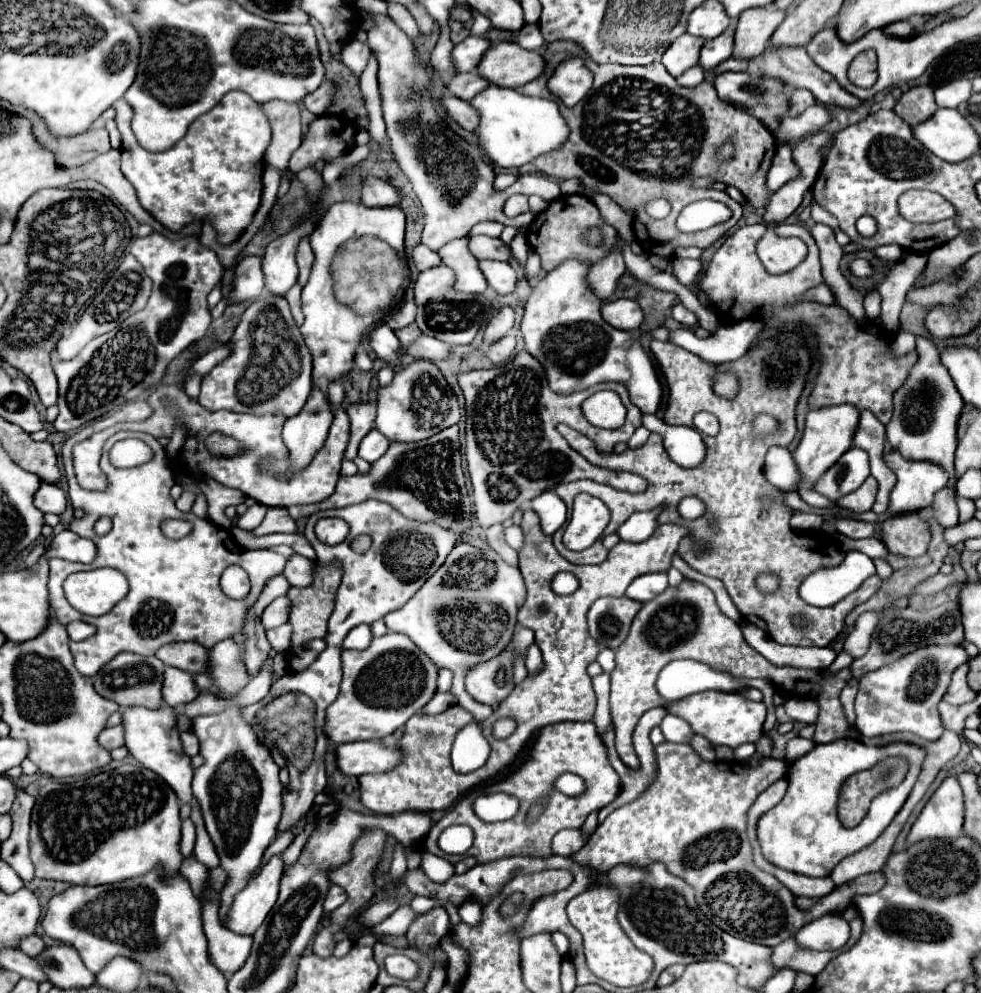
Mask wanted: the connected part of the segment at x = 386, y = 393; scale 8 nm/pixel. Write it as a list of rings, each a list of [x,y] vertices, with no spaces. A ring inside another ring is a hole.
[[[413,361],[395,373],[389,387],[379,389],[379,405],[375,427],[389,439],[399,443],[415,443],[433,437],[435,433],[459,421],[459,403],[443,373],[427,361]]]

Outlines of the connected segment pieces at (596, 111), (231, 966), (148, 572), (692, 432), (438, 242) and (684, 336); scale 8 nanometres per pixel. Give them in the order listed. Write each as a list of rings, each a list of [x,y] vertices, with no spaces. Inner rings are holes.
[[[571,41],[547,43],[541,53],[547,61],[547,69],[543,77],[521,87],[521,93],[553,99],[553,93],[547,89],[547,79],[553,75],[555,67],[569,57],[581,57],[585,61],[595,75],[595,85],[589,91],[589,99],[585,99],[587,115],[585,105],[575,105],[571,109],[561,105],[561,113],[571,127],[571,135],[563,149],[537,157],[533,165],[541,173],[559,181],[577,177],[585,187],[609,195],[617,205],[621,205],[621,209],[635,211],[635,237],[645,253],[667,259],[673,257],[677,247],[693,245],[707,249],[741,219],[741,205],[737,201],[733,201],[727,193],[695,187],[695,177],[711,175],[725,185],[737,187],[741,193],[745,193],[753,207],[765,207],[769,203],[771,191],[767,189],[765,179],[773,155],[767,151],[767,147],[775,147],[775,139],[761,121],[751,117],[751,113],[721,101],[713,83],[705,81],[693,89],[681,87],[661,63],[651,63],[645,67],[597,65],[587,57],[587,53],[583,53],[579,45]],[[727,141],[735,147],[733,157],[725,161],[715,159],[715,151]],[[655,197],[663,197],[671,203],[669,217],[651,219],[645,213],[643,203]],[[699,199],[713,199],[729,205],[733,219],[699,233],[677,231],[675,219],[679,211]]]
[[[202,900],[203,929],[209,941],[209,955],[211,961],[219,967],[221,973],[235,973],[243,967],[245,959],[249,957],[253,937],[251,935],[239,935],[223,925],[219,925],[219,903]]]
[[[133,401],[127,403],[123,409],[119,409],[113,415],[95,419],[89,427],[83,427],[79,433],[69,437],[63,445],[63,465],[69,481],[69,499],[75,509],[83,509],[85,517],[71,521],[69,529],[77,533],[79,537],[93,539],[97,545],[95,561],[89,565],[71,563],[65,559],[49,559],[51,577],[49,577],[49,599],[51,607],[55,611],[57,620],[67,625],[71,621],[83,620],[93,623],[97,627],[97,633],[85,641],[69,643],[71,653],[75,657],[75,667],[79,673],[93,677],[105,663],[109,663],[115,655],[123,651],[139,653],[139,655],[155,655],[155,651],[171,641],[197,641],[211,649],[215,643],[233,637],[243,631],[247,609],[259,599],[261,591],[265,589],[267,581],[271,577],[277,577],[283,573],[287,557],[271,551],[271,549],[259,549],[259,551],[247,551],[245,547],[237,545],[233,535],[227,529],[221,529],[213,525],[209,519],[199,519],[193,513],[181,513],[175,507],[175,501],[169,497],[171,487],[175,485],[175,475],[167,463],[165,447],[145,433],[133,433],[133,431],[119,431],[115,433],[103,447],[103,471],[109,477],[107,491],[85,491],[79,487],[75,479],[75,471],[71,467],[71,449],[75,443],[83,441],[85,435],[97,433],[105,429],[105,419],[115,419],[113,423],[123,419],[147,419],[151,417],[153,409],[147,401]],[[135,437],[145,441],[147,445],[153,445],[153,461],[147,465],[139,465],[133,469],[115,469],[109,463],[109,449],[115,441]],[[99,517],[111,517],[113,529],[97,537],[93,531],[93,525]],[[167,519],[187,519],[193,523],[193,529],[183,539],[167,539],[161,531],[161,523]],[[231,565],[240,565],[247,571],[251,583],[251,589],[247,601],[231,601],[219,585],[221,573]],[[79,567],[115,567],[129,579],[129,595],[119,601],[109,613],[101,617],[84,615],[73,609],[69,601],[63,595],[63,581],[79,571]]]
[[[643,415],[643,425],[651,429],[653,433],[659,433],[663,437],[663,445],[671,457],[681,467],[695,467],[701,465],[705,459],[705,443],[701,439],[701,433],[693,427],[675,427],[665,425],[655,415]]]
[[[371,13],[361,15],[377,21],[377,29],[369,31],[367,43],[379,61],[379,91],[383,99],[383,117],[387,123],[391,153],[421,201],[425,215],[421,241],[429,249],[439,251],[451,239],[465,237],[479,221],[499,221],[515,227],[529,225],[535,213],[523,213],[513,219],[505,217],[503,213],[505,201],[519,191],[529,191],[527,195],[539,195],[547,203],[561,195],[559,183],[545,179],[543,175],[521,175],[511,187],[497,191],[493,187],[493,165],[483,157],[481,149],[453,133],[449,123],[437,115],[435,101],[429,93],[429,83],[425,83],[431,81],[429,67],[419,59],[411,39],[389,17]]]
[[[745,319],[735,325],[721,325],[711,337],[699,339],[689,329],[671,331],[671,341],[711,365],[731,363],[747,353],[753,339],[761,333],[759,319]]]

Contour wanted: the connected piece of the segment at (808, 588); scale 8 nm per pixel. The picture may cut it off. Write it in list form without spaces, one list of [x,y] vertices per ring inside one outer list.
[[[847,551],[839,567],[811,573],[799,591],[809,605],[829,607],[853,593],[871,575],[875,575],[873,561],[859,551]]]

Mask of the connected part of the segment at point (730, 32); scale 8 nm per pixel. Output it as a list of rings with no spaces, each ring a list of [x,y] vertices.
[[[731,21],[731,25],[725,29],[725,33],[721,33],[715,39],[705,41],[703,49],[701,49],[701,57],[699,57],[699,65],[707,71],[707,81],[713,81],[713,69],[731,57],[733,53],[733,37],[735,37],[735,21]]]

